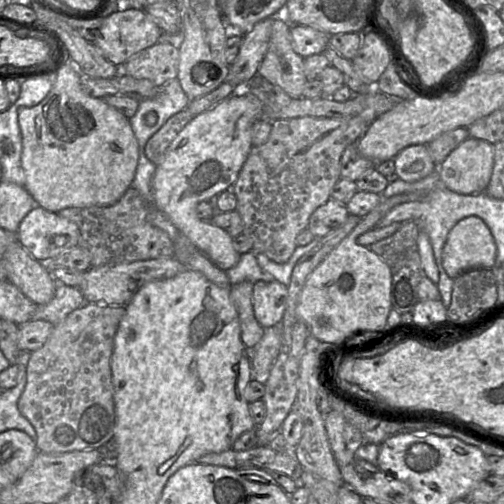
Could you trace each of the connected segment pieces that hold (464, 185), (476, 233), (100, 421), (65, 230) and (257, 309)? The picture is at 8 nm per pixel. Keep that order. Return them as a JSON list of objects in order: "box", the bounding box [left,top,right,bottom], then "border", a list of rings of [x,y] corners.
[{"box":[439,137,494,195],"border":[[[469,137],[439,165],[441,183],[462,195],[485,192],[493,171],[494,145]]]},{"box":[442,216,496,279],"border":[[[469,216],[449,232],[442,251],[442,265],[452,279],[472,269],[491,269],[496,261],[494,238],[482,219]]]},{"box":[18,303,125,454],"border":[[[85,303],[55,325],[44,345],[31,352],[26,365],[26,386],[18,400],[20,413],[36,431],[36,446],[47,454],[100,448],[114,436],[116,424],[113,400],[111,356],[114,337],[125,314],[125,306]]]},{"box":[18,206,79,263],"border":[[[35,206],[21,221],[18,242],[33,258],[47,263],[79,244],[78,226],[41,206]]]},{"box":[252,280,288,328],"border":[[[277,280],[253,283],[252,306],[257,322],[267,328],[280,322],[286,307],[288,288]]]}]

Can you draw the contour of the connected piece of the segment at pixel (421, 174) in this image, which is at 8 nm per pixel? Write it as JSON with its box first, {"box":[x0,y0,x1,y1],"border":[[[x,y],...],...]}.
{"box":[393,144,437,183],"border":[[[426,144],[410,145],[393,160],[398,178],[408,183],[426,178],[437,167]]]}

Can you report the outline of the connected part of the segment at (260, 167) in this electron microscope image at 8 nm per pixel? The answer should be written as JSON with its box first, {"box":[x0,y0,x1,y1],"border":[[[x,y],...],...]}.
{"box":[233,109,376,263],"border":[[[365,109],[355,116],[346,116],[341,118],[325,118],[325,117],[297,117],[292,119],[281,119],[272,121],[272,129],[268,140],[261,146],[252,147],[250,153],[244,162],[237,180],[233,184],[233,193],[237,198],[236,211],[239,213],[243,221],[243,234],[249,237],[253,242],[253,248],[263,253],[270,260],[276,263],[285,263],[288,261],[296,248],[296,237],[304,229],[308,227],[308,221],[312,213],[321,205],[331,199],[331,191],[334,185],[341,179],[340,176],[340,160],[345,148],[352,143],[357,143],[361,136],[365,133],[368,126],[376,119],[374,110]]]}

